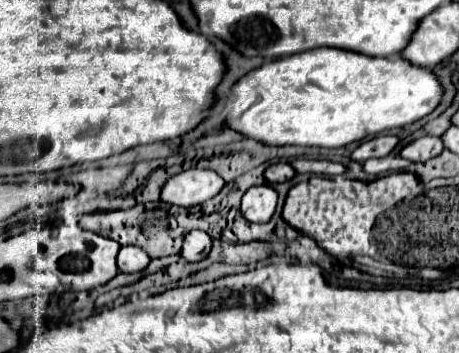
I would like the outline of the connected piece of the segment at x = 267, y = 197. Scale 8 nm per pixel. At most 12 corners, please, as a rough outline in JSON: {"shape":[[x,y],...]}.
{"shape":[[251,187],[241,213],[251,223],[267,223],[277,207],[277,191]]}

